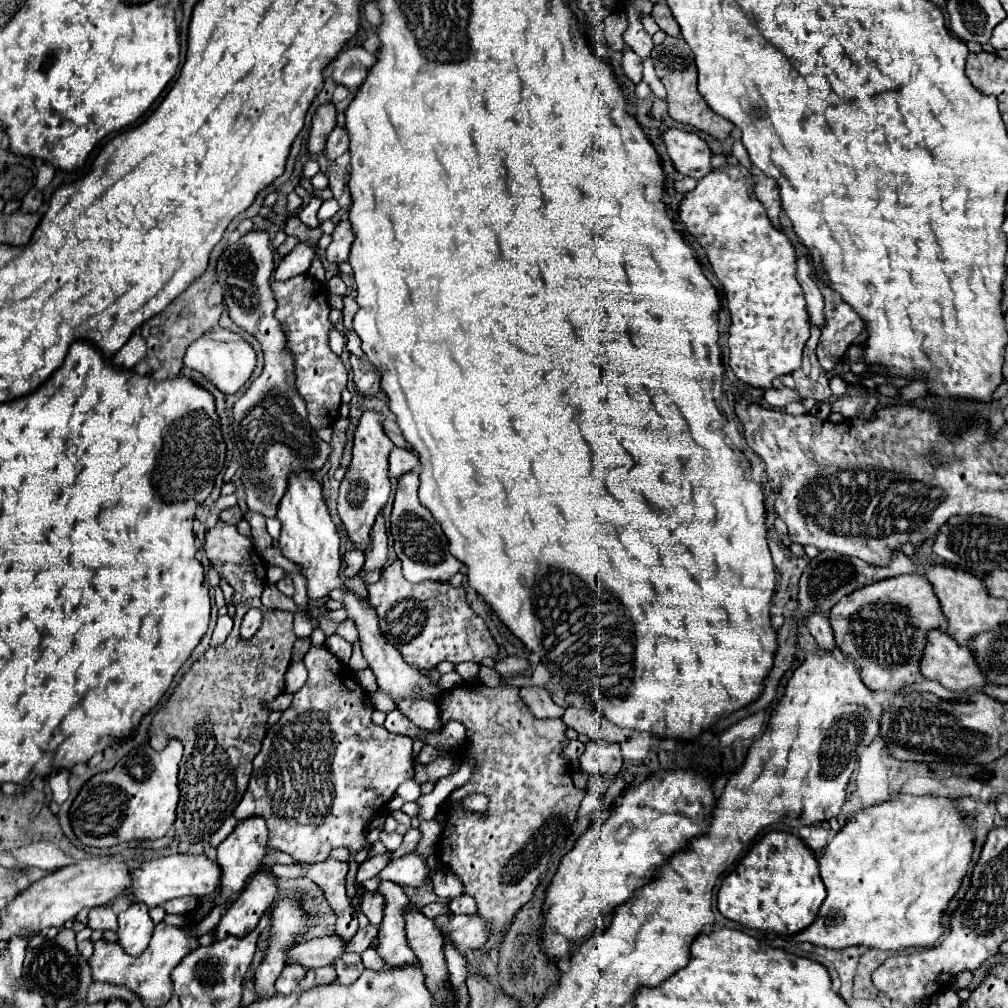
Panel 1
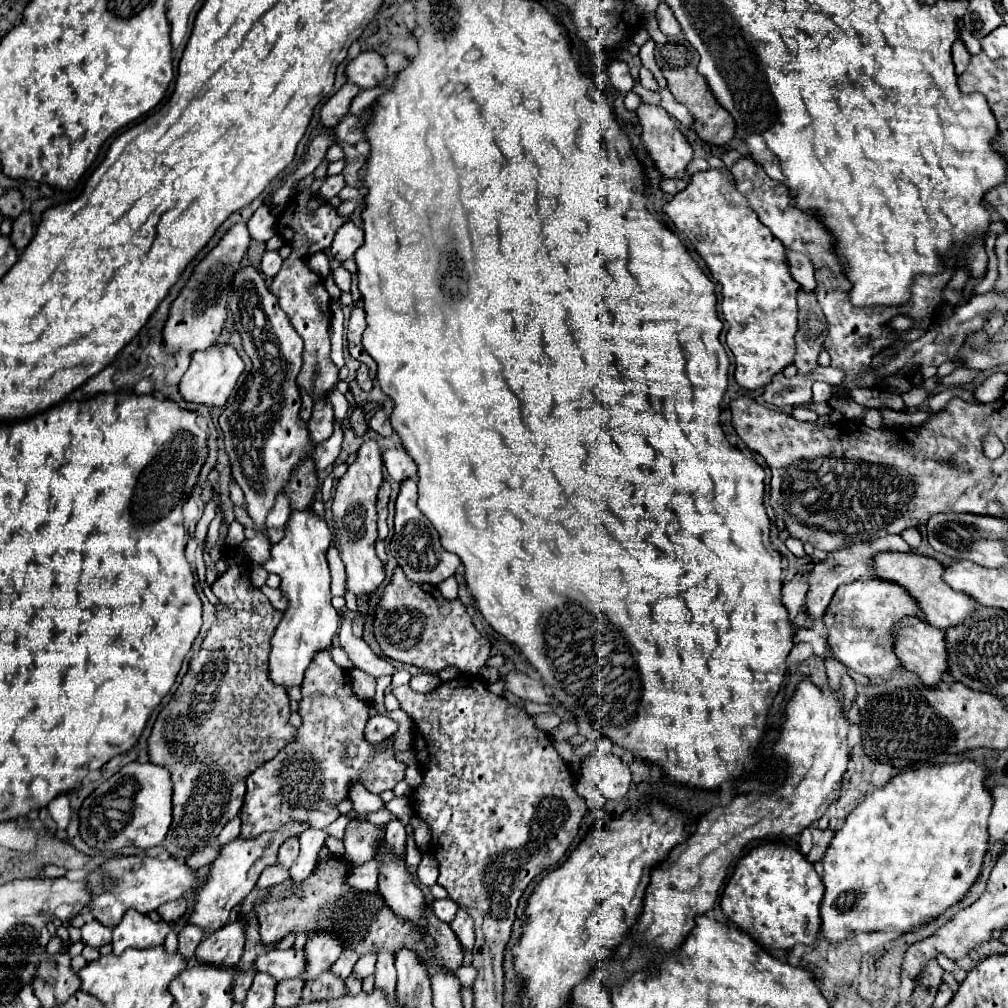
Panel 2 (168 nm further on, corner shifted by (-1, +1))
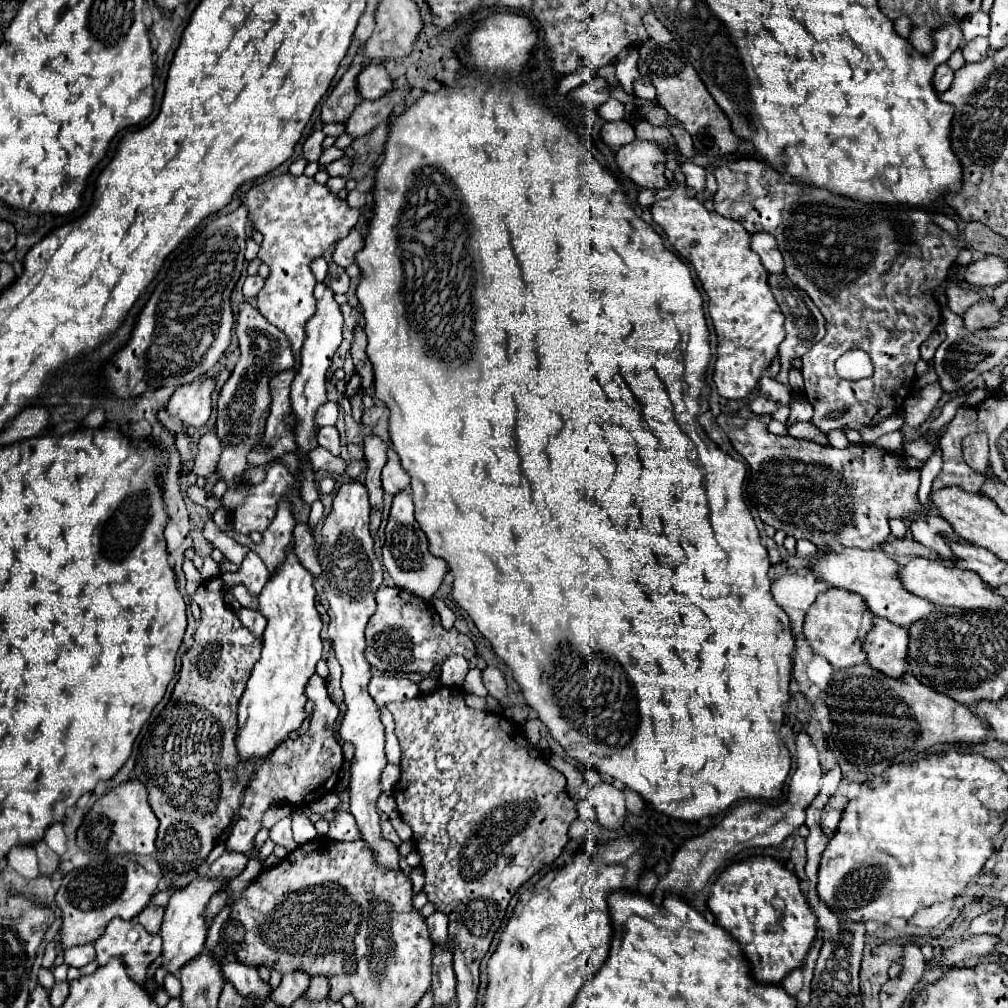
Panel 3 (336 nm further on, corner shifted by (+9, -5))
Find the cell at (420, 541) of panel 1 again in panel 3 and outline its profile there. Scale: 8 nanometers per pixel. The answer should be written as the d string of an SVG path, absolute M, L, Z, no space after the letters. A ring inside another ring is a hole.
M402 490L394 496L388 526L386 526L386 544L382 548L382 562L398 588L404 588L424 600L430 600L444 580L446 562L442 562L442 558L436 558L430 554L428 538L420 530L420 526L414 518L412 496L406 490Z

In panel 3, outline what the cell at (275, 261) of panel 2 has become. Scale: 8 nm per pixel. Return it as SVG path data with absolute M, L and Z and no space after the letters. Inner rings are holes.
M260 274L248 276L246 282L244 282L244 296L246 296L246 298L256 296L256 294L262 290L262 286L264 286L264 278L262 278Z

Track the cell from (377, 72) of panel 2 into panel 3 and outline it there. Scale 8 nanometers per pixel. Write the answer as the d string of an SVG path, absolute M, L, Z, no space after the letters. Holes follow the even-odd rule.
M368 64L356 78L358 94L366 100L376 100L392 90L392 80L382 64Z

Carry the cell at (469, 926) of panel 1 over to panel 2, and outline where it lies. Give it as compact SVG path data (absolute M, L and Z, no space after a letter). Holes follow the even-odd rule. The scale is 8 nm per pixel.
M330 856L328 860L320 862L304 882L300 884L284 882L272 886L268 890L268 896L258 900L254 908L260 922L260 942L264 946L270 946L282 940L290 932L294 934L328 932L342 940L344 950L354 950L358 956L370 952L378 954L380 950L390 950L392 954L396 954L402 946L410 948L416 952L420 962L428 968L428 976L436 968L450 970L450 972L456 972L456 968L460 968L464 956L462 946L460 942L456 942L452 928L446 922L440 922L430 906L426 906L424 918L426 918L428 934L434 938L434 948L428 948L420 930L416 930L416 924L400 918L378 892L360 892L348 886L346 880L350 868L352 866L344 856ZM288 888L294 890L294 894L284 894Z

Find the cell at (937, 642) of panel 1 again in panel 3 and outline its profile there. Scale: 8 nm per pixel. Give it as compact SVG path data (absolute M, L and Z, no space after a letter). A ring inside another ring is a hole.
M886 618L874 620L874 630L868 632L862 648L870 664L890 678L904 676L908 670L908 632Z

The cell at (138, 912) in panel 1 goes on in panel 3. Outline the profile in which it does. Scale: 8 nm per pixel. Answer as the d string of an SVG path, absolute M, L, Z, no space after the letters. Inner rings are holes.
M114 918L110 920L110 924L106 926L106 932L94 942L96 948L96 960L100 966L104 966L108 962L108 958L122 958L128 974L132 980L144 984L146 982L146 972L148 966L160 956L162 952L162 938L160 934L150 934L146 932L146 928L142 928L142 924L138 924L138 920L122 920L122 918Z

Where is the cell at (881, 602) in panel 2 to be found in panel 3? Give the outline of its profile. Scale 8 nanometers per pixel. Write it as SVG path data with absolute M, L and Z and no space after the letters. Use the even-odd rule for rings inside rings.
M830 588L826 592L820 592L816 602L806 612L804 620L804 636L812 650L824 656L836 668L868 664L866 652L862 652L862 640L870 632L870 628L874 628L874 614L866 608L866 602L858 594L846 592L842 588Z

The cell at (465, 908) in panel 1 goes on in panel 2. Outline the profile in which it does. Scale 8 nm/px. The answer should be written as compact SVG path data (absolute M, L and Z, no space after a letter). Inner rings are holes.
M462 906L458 908L456 918L450 922L450 928L454 930L460 946L464 948L464 962L462 962L462 966L472 964L470 950L472 950L472 946L474 946L474 926L472 926L472 918L468 918L468 912L466 912Z

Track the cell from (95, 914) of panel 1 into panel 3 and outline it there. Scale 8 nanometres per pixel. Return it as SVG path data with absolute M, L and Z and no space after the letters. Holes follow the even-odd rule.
M92 944L72 946L72 948L66 948L66 950L64 950L64 962L66 962L68 966L82 968L82 966L86 966L88 962L92 962L94 958L96 958L96 954L94 954L94 946L92 946Z

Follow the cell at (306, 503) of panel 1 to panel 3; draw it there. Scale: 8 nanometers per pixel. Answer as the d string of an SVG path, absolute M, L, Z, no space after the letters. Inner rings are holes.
M286 552L286 560L278 566L278 572L272 574L272 578L266 582L266 586L260 592L260 606L258 610L266 616L268 624L264 630L264 648L262 658L256 662L250 680L246 684L246 690L240 698L238 708L238 734L236 744L242 760L252 756L266 756L270 750L274 750L290 732L298 730L304 720L304 686L308 678L314 674L314 668L318 660L322 658L322 618L316 610L316 590L314 590L314 576L300 564L296 552Z

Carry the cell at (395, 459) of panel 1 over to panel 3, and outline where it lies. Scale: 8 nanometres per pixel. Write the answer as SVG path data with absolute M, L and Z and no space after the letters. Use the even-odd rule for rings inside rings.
M388 460L386 466L382 468L382 486L384 486L384 492L388 492L388 494L394 496L400 490L408 488L408 484L410 484L408 472L400 466L400 462Z

